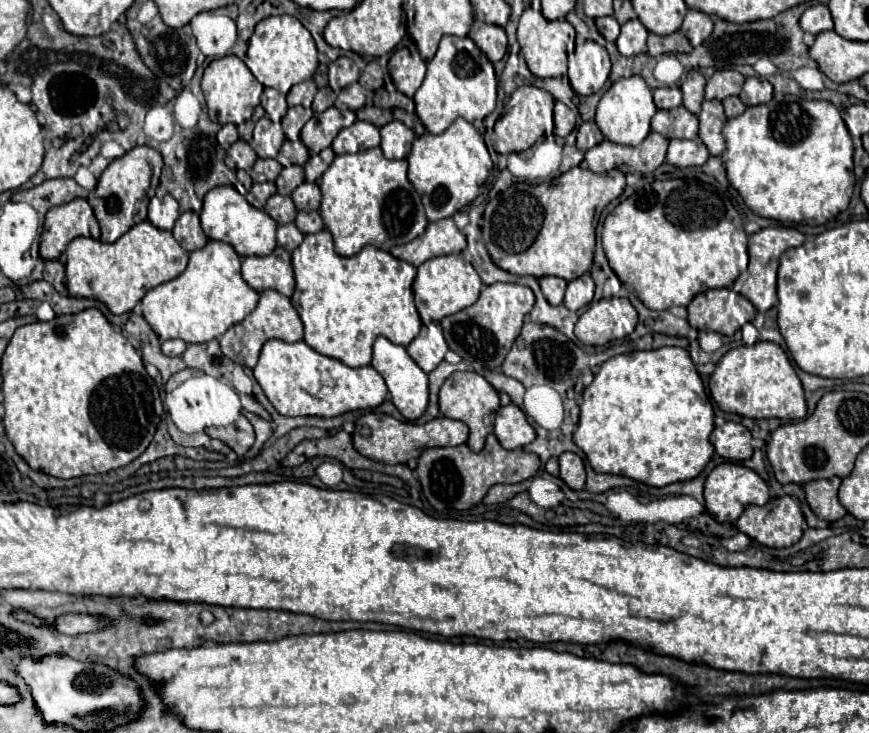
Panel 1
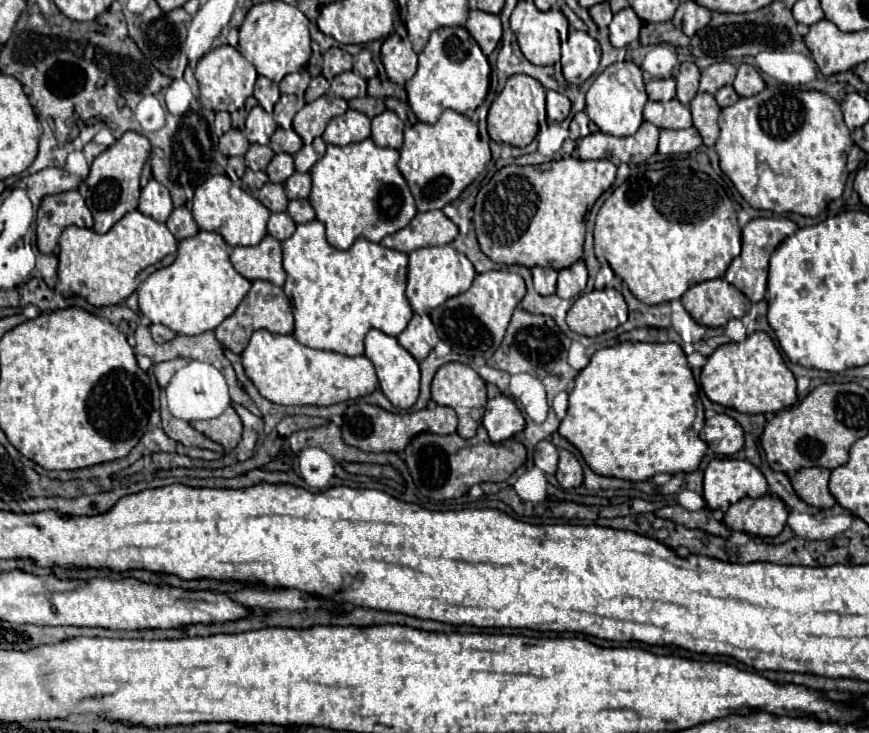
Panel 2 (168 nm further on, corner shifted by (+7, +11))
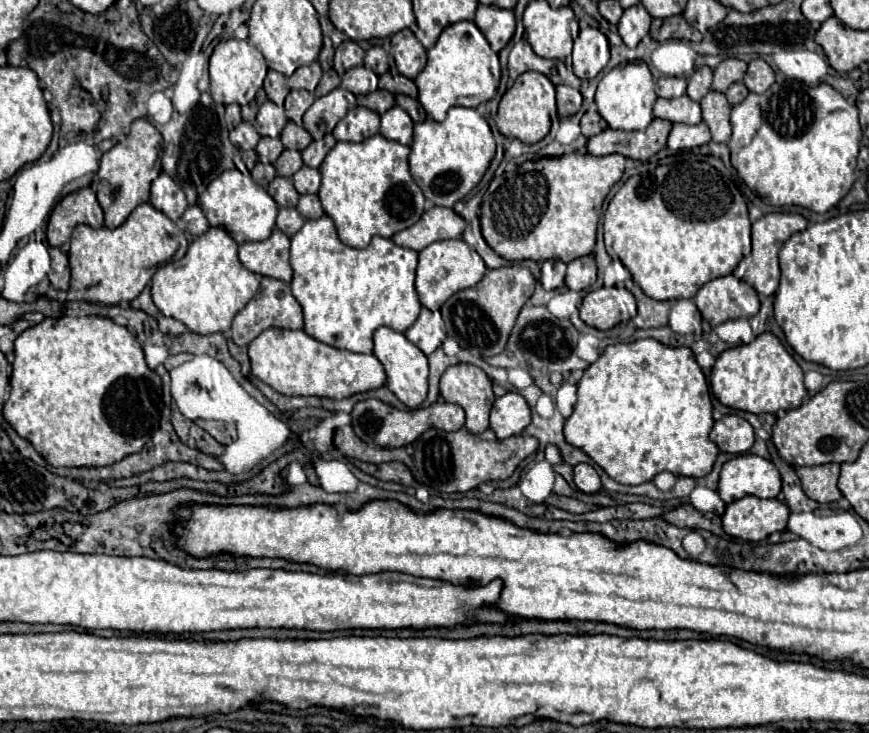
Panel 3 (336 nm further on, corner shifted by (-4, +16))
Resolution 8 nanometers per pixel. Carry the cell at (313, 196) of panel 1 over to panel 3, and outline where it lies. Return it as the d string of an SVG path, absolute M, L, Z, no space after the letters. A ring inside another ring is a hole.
M303 166L293 176L293 184L295 184L295 188L297 188L299 194L317 194L319 182L321 182L319 170L317 168L309 168L309 166Z

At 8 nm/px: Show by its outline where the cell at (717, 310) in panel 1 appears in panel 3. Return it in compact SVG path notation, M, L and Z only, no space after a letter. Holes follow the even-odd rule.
M733 274L703 284L693 302L713 328L721 322L751 318L759 312L759 296L755 288Z

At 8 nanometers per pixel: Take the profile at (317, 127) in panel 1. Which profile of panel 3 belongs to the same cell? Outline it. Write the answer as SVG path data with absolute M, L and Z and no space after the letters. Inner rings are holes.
M335 88L327 96L321 96L313 102L303 116L303 126L313 140L321 140L327 132L333 132L335 124L355 106L355 96L349 90Z

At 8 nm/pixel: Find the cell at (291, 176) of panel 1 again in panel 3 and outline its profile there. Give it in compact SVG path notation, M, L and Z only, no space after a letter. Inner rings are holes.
M283 150L283 154L275 162L277 176L287 176L287 178L291 178L301 166L303 166L303 158L301 158L301 152L297 150Z

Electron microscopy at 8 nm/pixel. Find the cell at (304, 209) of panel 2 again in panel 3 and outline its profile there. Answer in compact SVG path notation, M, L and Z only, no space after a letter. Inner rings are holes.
M305 194L299 198L299 204L297 204L297 210L301 212L303 218L321 218L323 216L323 208L321 208L321 202L315 194Z

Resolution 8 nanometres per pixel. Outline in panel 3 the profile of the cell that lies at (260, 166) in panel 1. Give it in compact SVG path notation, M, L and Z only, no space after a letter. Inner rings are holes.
M261 138L255 152L259 156L259 162L263 164L275 164L275 160L281 156L281 152L285 150L283 142L279 138Z

